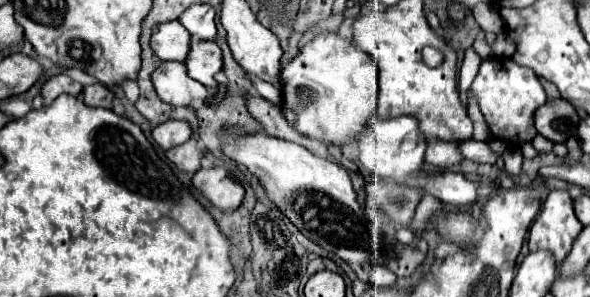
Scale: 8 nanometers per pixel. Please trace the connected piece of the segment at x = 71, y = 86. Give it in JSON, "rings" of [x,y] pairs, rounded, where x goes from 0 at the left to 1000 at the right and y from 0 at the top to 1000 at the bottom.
{"rings":[[[95,249],[88,263],[81,263],[68,303],[75,350],[88,350],[102,316],[119,316],[119,323],[132,323],[139,310],[139,283],[125,276],[119,256],[112,249]]]}

